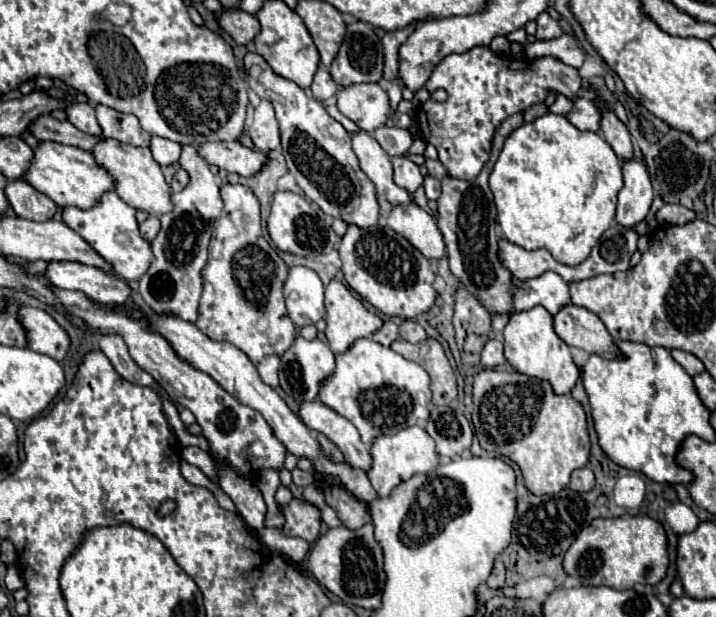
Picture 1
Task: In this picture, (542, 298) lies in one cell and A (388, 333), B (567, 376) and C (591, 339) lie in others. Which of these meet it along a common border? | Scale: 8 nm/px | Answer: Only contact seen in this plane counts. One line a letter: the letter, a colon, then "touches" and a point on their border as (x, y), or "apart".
A: apart
B: touches (533, 307)
C: touches (561, 308)

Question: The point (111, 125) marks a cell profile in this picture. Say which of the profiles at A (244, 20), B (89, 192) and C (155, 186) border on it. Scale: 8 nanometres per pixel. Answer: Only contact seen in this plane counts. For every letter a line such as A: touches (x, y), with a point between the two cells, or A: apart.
A: apart
B: apart
C: touches (124, 143)

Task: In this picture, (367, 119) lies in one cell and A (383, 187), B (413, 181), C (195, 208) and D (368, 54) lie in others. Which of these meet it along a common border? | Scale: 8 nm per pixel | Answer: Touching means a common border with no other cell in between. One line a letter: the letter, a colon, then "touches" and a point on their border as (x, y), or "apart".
A: touches (367, 131)
B: apart
C: apart
D: touches (359, 83)

